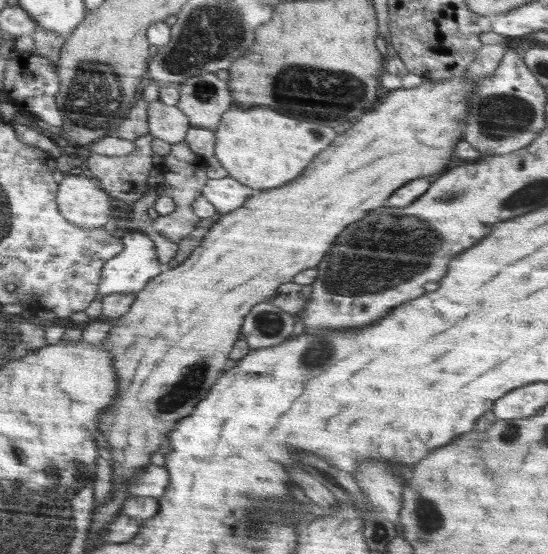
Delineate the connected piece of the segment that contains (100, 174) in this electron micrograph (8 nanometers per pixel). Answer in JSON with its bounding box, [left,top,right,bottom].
[87,133,154,205]

